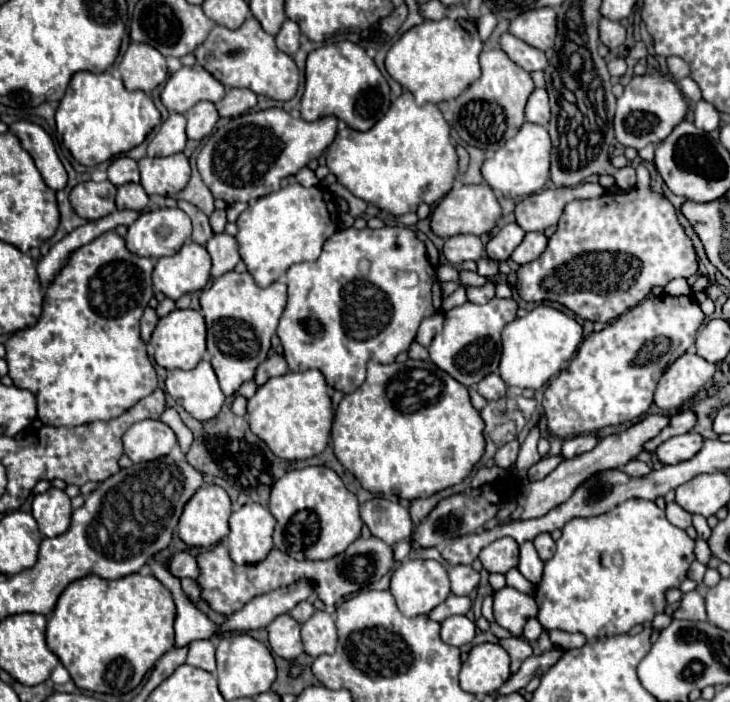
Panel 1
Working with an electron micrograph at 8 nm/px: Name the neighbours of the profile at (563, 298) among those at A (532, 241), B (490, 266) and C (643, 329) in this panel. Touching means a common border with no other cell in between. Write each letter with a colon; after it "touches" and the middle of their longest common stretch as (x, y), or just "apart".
A: touches (538, 256)
B: apart
C: touches (630, 308)

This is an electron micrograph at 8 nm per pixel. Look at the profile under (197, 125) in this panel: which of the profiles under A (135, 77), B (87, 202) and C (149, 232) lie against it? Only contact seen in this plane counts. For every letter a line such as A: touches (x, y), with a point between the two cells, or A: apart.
A: apart
B: apart
C: apart

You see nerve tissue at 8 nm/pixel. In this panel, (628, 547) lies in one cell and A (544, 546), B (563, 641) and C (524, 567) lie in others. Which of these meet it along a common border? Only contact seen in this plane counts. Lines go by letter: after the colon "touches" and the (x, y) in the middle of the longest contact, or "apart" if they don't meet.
A: touches (553, 553)
B: touches (569, 632)
C: touches (542, 574)

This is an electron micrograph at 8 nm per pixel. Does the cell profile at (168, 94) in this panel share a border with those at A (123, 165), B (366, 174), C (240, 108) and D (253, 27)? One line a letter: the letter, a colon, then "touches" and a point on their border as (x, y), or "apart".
A: apart
B: apart
C: touches (222, 96)
D: touches (212, 74)

